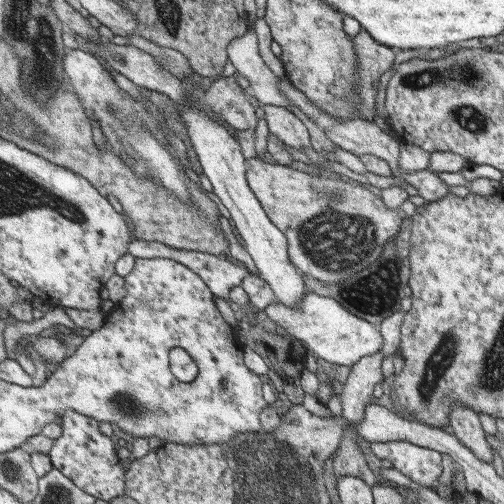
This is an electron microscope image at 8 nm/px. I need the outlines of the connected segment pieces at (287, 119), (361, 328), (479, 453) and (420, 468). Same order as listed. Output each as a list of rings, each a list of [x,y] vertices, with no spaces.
[[[265,105],[263,111],[267,130],[281,143],[300,152],[311,148],[305,126],[289,110]]]
[[[306,292],[299,308],[289,308],[273,302],[264,308],[269,319],[282,326],[313,353],[316,359],[332,365],[351,366],[359,358],[369,357],[380,351],[381,335],[377,325],[371,324],[347,312],[337,301],[326,295]]]
[[[453,404],[452,411],[449,412],[449,425],[453,429],[454,437],[468,448],[476,459],[491,463],[491,447],[485,439],[476,412],[461,404]]]
[[[372,442],[370,450],[377,458],[388,460],[393,468],[419,485],[431,486],[441,472],[439,452],[412,442]]]

